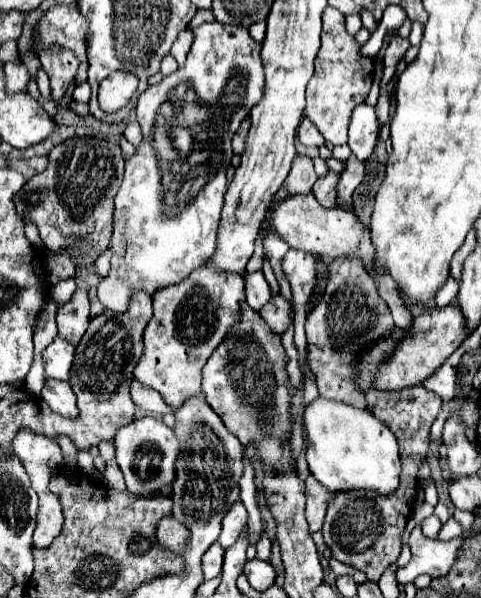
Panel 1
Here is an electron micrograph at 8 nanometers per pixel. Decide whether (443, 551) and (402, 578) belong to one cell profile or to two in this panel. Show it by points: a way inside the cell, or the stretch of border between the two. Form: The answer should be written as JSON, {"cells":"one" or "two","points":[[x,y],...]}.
{"cells":"one","points":[[424,563]]}

